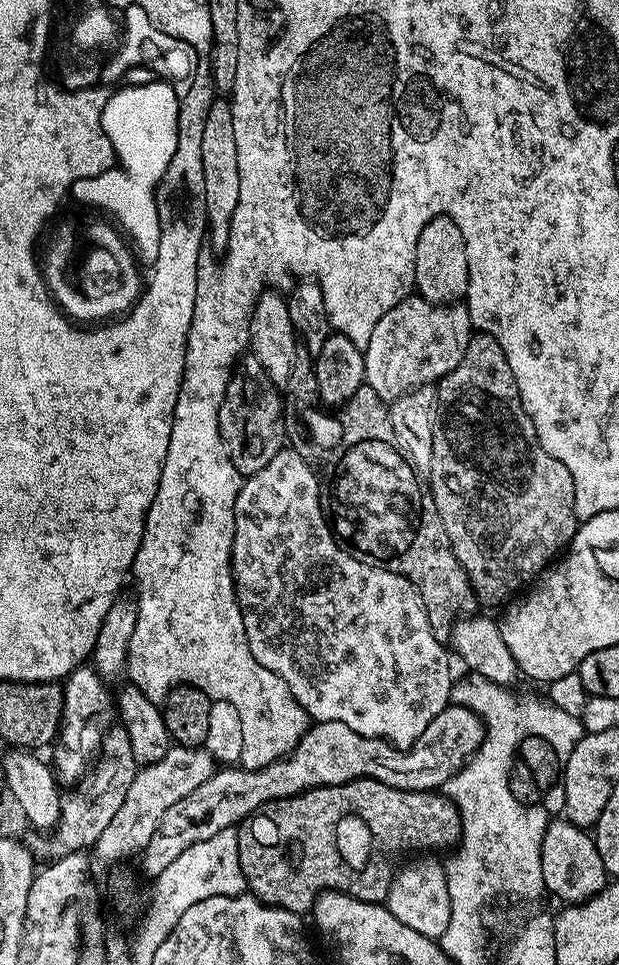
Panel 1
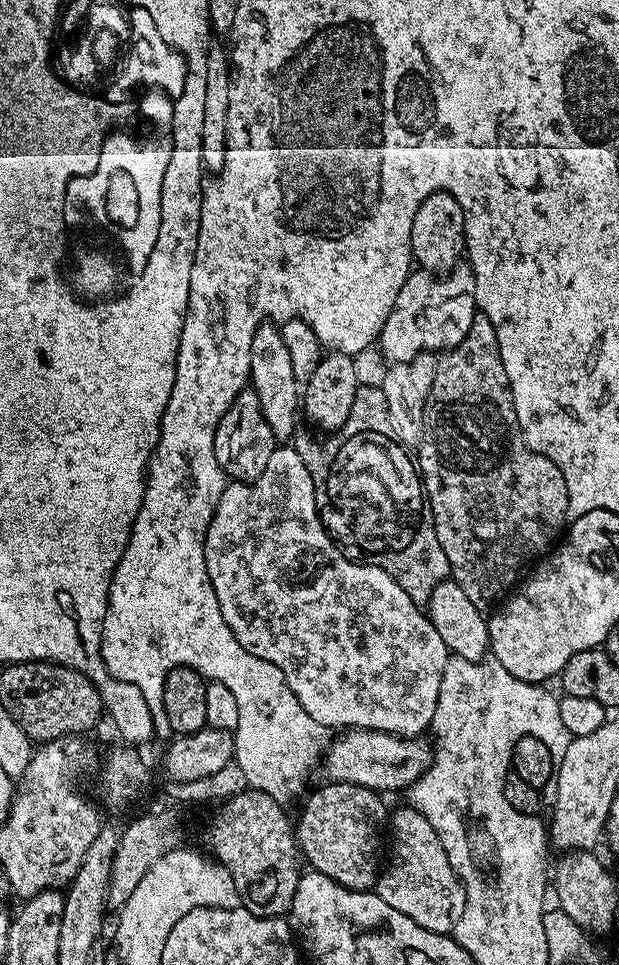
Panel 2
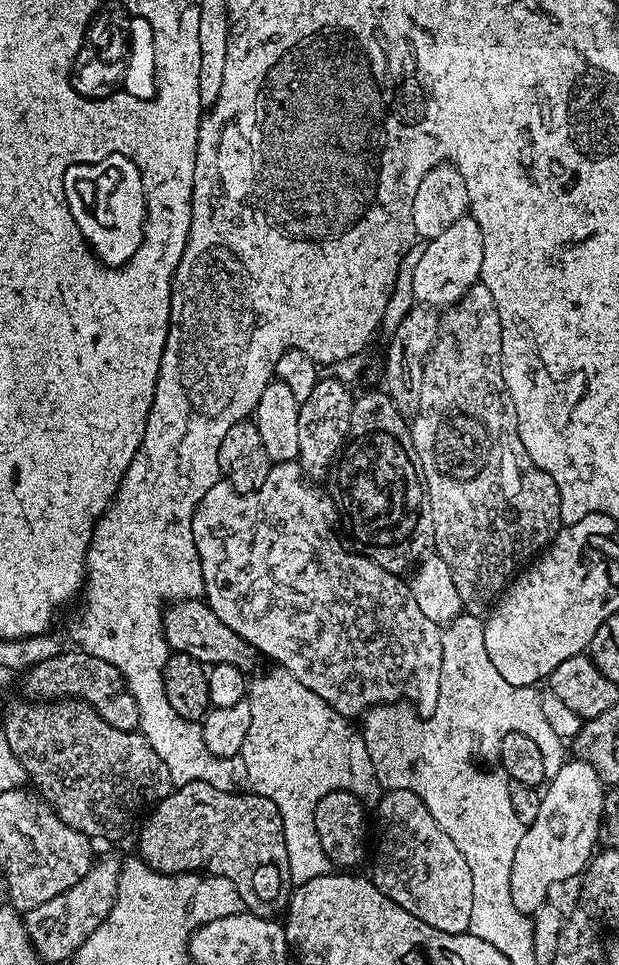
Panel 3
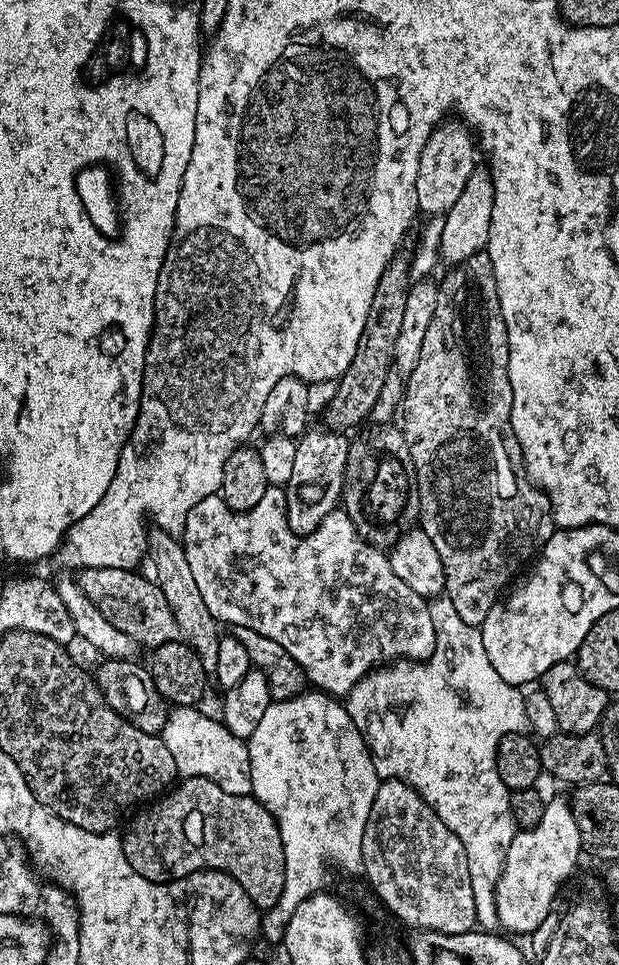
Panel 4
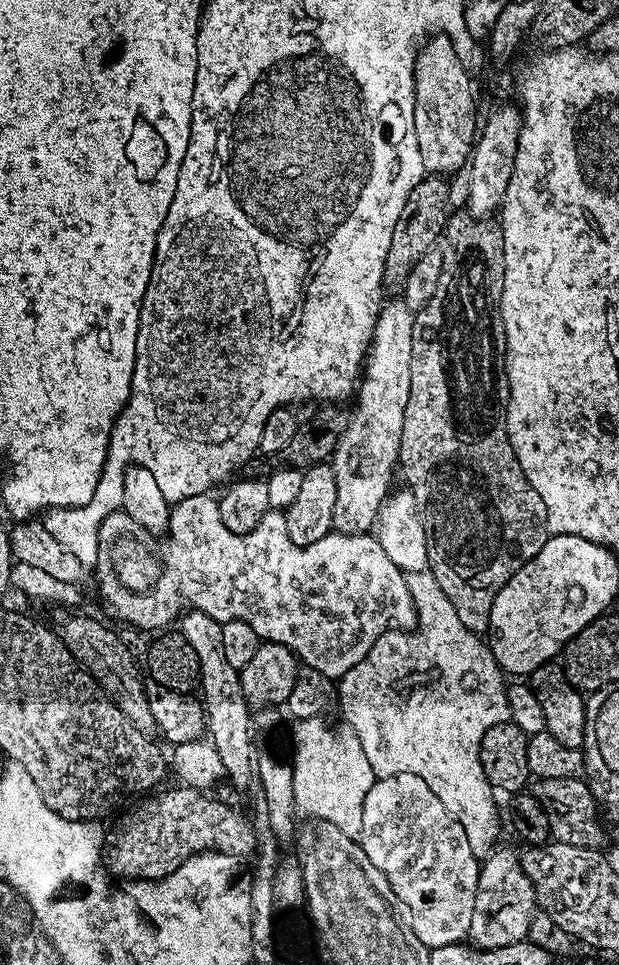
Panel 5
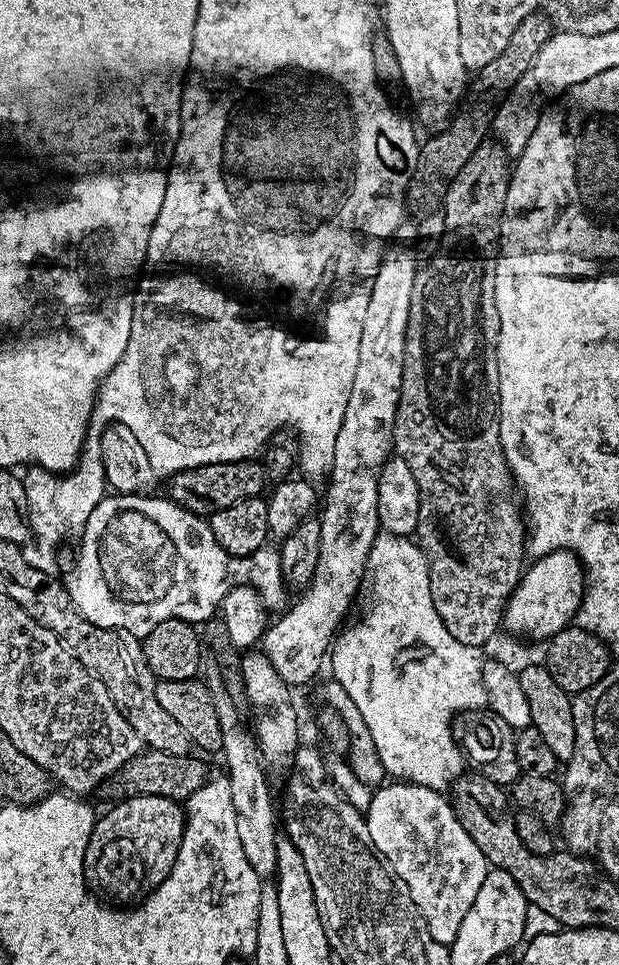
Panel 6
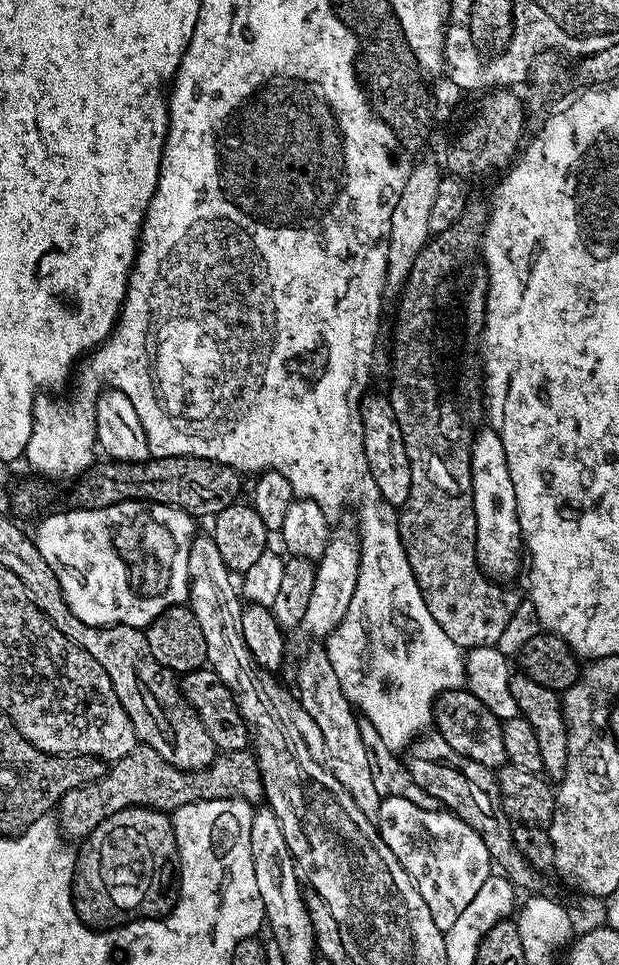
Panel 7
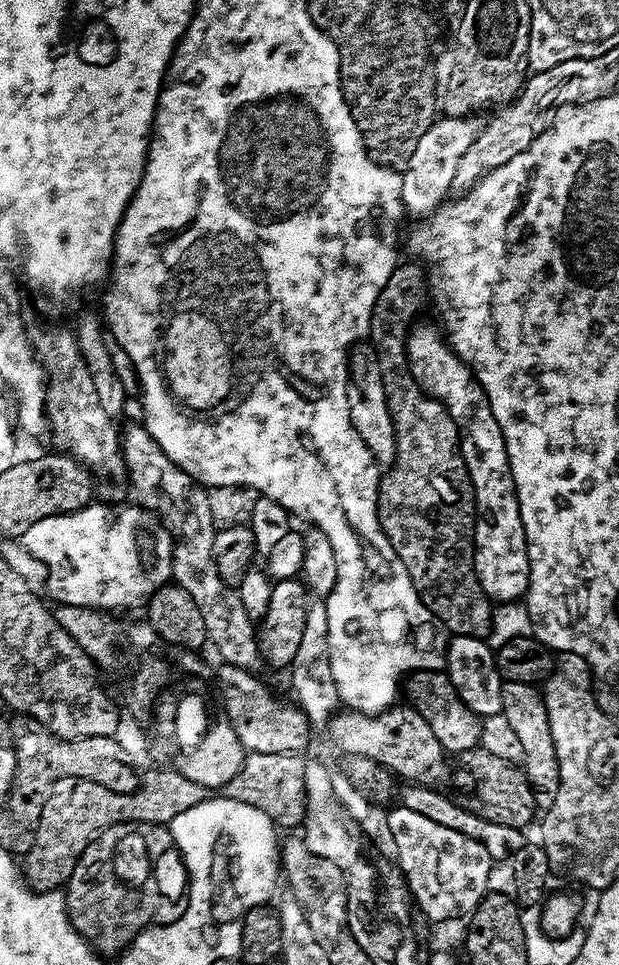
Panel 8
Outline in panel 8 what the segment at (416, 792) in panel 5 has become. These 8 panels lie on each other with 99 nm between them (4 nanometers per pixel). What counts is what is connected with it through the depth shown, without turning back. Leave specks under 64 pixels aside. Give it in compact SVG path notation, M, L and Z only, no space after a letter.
M396 806L388 812L390 834L394 834L395 863L408 881L408 891L415 907L424 911L428 920L456 920L459 916L467 917L478 906L478 902L489 891L488 879L492 876L493 858L487 853L485 846L466 834L447 829L437 822L432 822L425 815L418 814L403 806Z

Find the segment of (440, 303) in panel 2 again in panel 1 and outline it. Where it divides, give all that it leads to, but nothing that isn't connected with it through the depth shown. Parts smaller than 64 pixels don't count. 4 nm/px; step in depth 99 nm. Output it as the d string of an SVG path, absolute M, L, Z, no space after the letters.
M409 294L405 300L398 302L398 306L394 306L394 310L386 310L386 314L382 314L382 318L378 318L378 326L374 326L374 334L370 334L370 340L362 350L364 354L364 379L385 403L390 404L407 395L411 389L418 389L423 384L435 385L446 374L450 374L450 370L454 370L454 366L458 366L458 362L462 362L462 354L466 354L466 346L473 334L472 319L463 303L431 304L428 300L423 300L419 294Z

